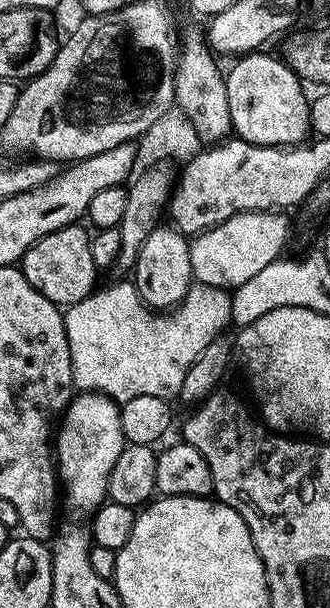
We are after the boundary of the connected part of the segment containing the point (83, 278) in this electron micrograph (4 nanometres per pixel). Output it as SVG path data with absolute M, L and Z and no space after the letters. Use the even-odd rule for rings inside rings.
M80 224L63 226L40 238L24 254L22 269L26 280L30 280L34 288L38 288L61 308L70 307L90 296L98 286L98 267L92 255L92 239L89 231L84 231Z

